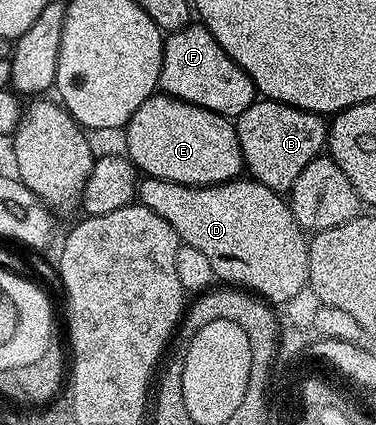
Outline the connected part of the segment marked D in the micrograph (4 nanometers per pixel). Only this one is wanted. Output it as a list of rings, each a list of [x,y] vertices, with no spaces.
[[[146,176],[136,184],[137,203],[160,214],[182,244],[200,250],[212,262],[219,281],[241,286],[267,301],[292,299],[310,279],[307,233],[294,220],[289,203],[251,178],[225,180],[223,184],[177,184]]]

